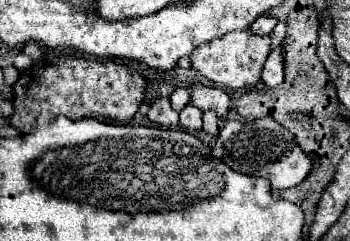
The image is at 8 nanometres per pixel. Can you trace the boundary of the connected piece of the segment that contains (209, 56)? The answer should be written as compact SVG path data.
M251 31L241 33L227 33L223 37L217 37L215 41L199 45L191 53L191 65L207 81L221 89L245 89L253 87L261 81L261 69L265 65L267 55L271 53L271 37L257 37Z

